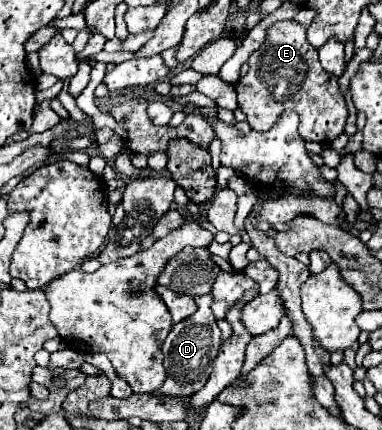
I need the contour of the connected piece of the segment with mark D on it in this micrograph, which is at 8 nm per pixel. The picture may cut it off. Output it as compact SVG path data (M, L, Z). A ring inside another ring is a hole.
M211 294L199 296L199 298L195 298L195 302L197 302L197 312L191 318L175 324L171 328L167 340L163 342L165 372L167 372L167 380L161 386L163 396L187 398L187 396L193 396L195 392L199 392L211 374L213 360L221 346L221 330L217 328L217 320L211 312L213 296Z

